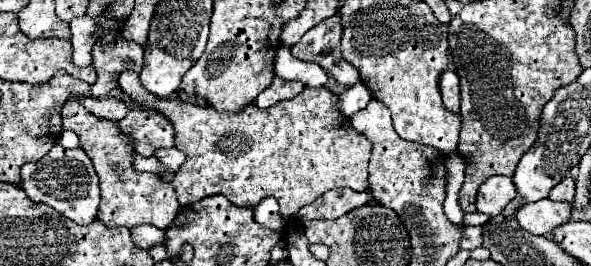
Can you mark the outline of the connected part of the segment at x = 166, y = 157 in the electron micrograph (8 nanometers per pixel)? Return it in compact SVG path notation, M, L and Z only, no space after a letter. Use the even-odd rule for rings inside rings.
M162 148L154 154L158 158L158 162L164 166L164 172L158 172L158 176L164 180L164 182L172 182L174 174L178 172L178 168L182 166L182 162L186 160L184 152L180 152L178 148Z

